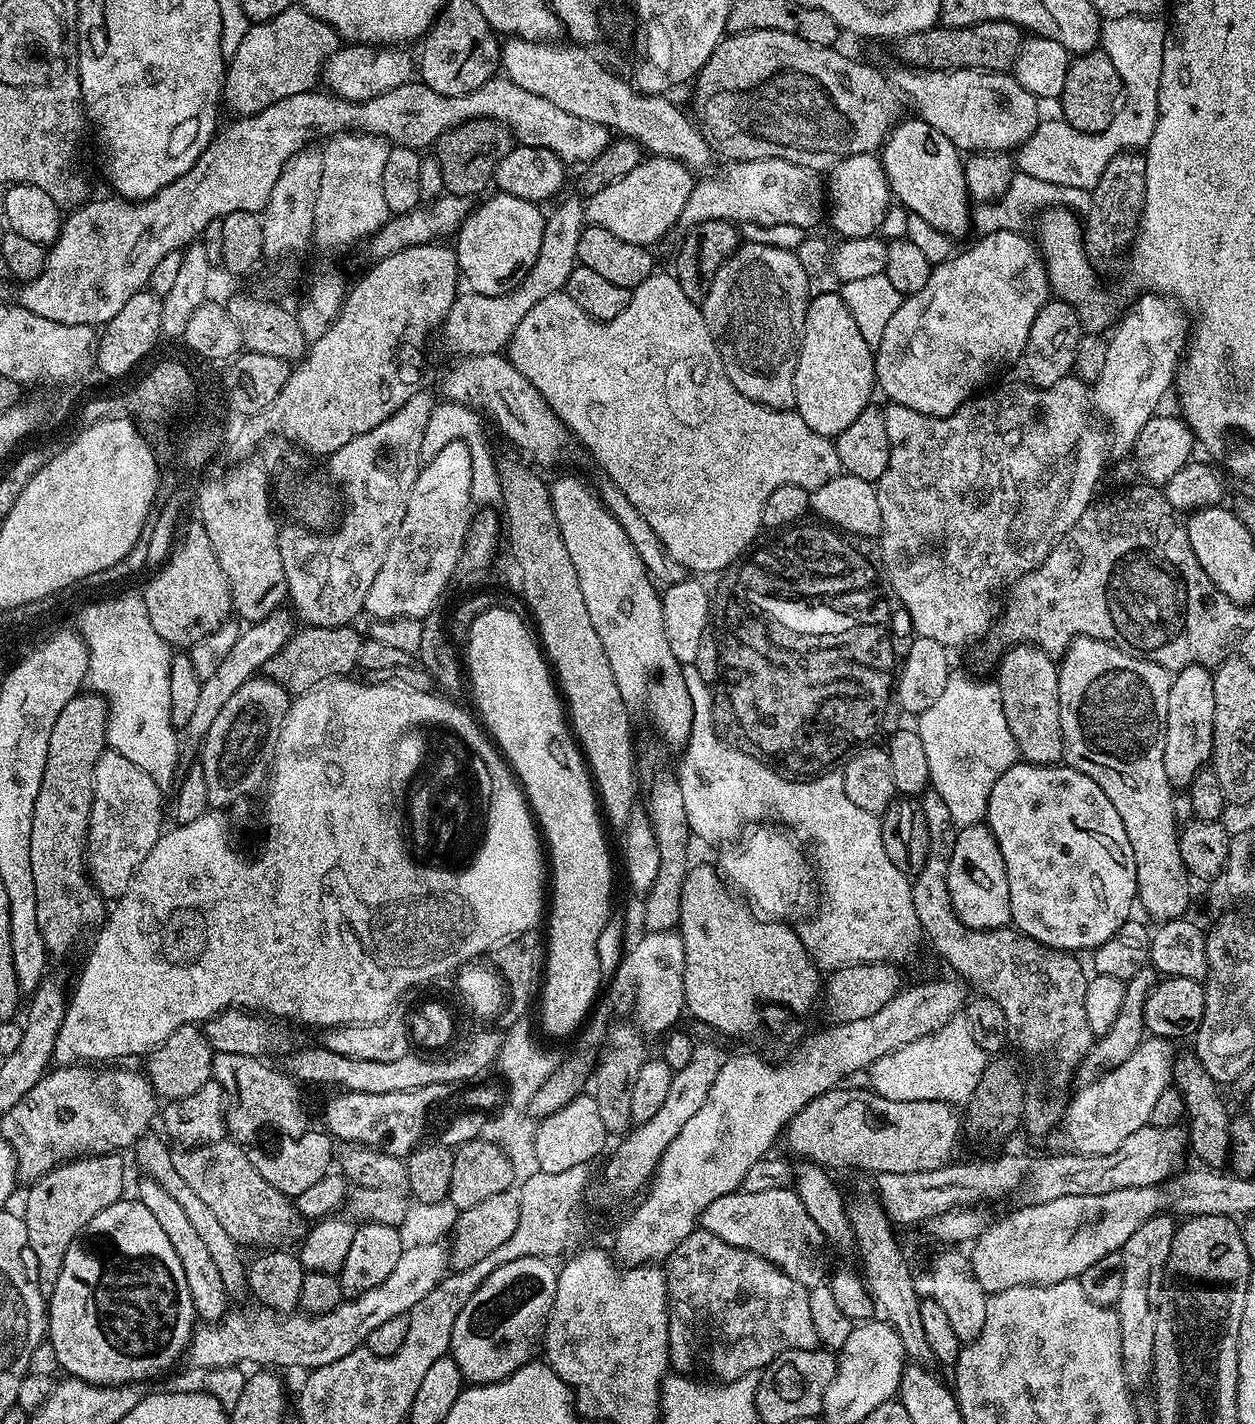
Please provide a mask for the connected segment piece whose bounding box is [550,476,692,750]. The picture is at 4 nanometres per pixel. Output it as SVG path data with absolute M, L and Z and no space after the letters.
M560 476L556 481L551 481L550 491L554 518L558 518L562 542L566 542L570 562L574 562L574 570L578 573L578 586L586 601L586 611L590 614L590 622L594 622L594 630L598 630L598 638L602 638L602 650L606 650L610 670L614 670L614 682L618 682L622 698L629 709L641 708L648 715L653 730L670 747L676 748L675 750L683 749L692 733L690 690L686 690L684 665L678 658L674 658L674 650L670 650L670 642L666 638L662 596L657 585L648 575L642 559L638 558L629 535L611 516L610 510L604 508L595 487L591 488L580 476Z

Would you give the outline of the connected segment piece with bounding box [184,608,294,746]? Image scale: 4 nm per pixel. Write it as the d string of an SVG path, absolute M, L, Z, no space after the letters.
M284 608L276 609L266 618L257 620L245 627L235 642L234 647L226 654L226 659L214 670L206 680L201 681L197 706L193 711L193 717L187 722L184 735L193 746L199 745L214 724L219 711L226 706L226 701L238 690L238 686L244 685L258 671L263 669L265 662L269 661L286 644L294 631L293 615Z

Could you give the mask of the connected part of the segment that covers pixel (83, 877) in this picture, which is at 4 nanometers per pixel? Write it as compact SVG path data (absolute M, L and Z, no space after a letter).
M78 694L62 706L62 714L54 722L54 730L50 730L50 746L46 750L46 766L42 774L42 786L38 786L38 798L34 798L34 820L30 822L30 871L34 874L34 898L38 898L38 930L44 939L44 945L48 948L53 957L64 956L71 950L76 939L83 934L87 928L95 929L97 925L105 919L106 901L96 888L86 871L86 831L88 828L88 818L91 815L92 808L92 771L98 758L106 750L106 741L104 738L104 726L108 720L108 706L103 696L95 694Z

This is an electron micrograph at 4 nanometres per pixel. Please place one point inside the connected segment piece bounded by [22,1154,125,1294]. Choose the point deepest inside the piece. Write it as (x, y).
(60, 1204)

